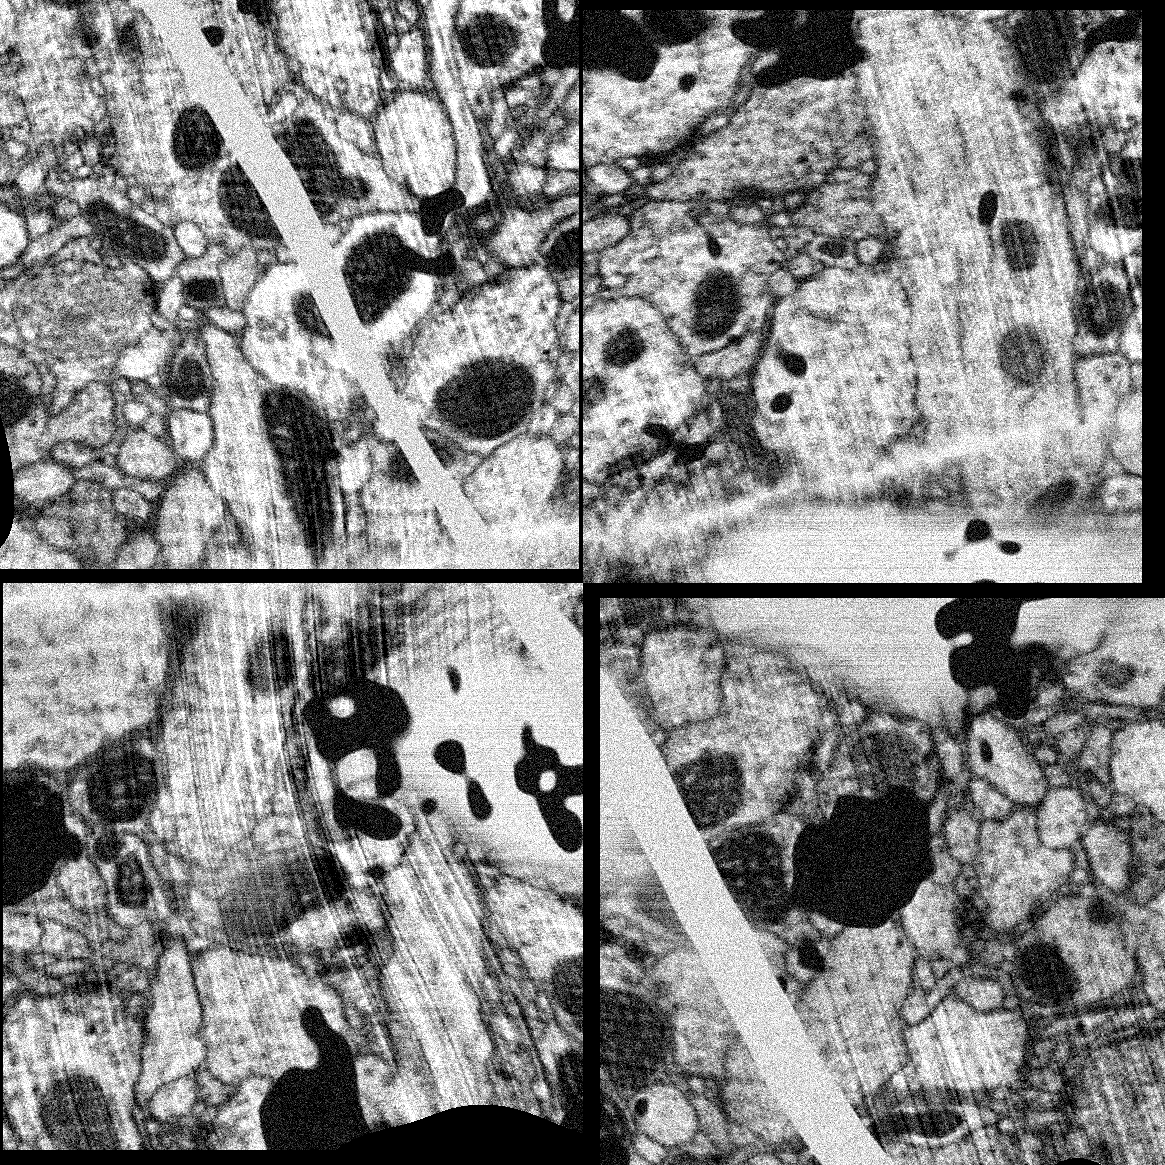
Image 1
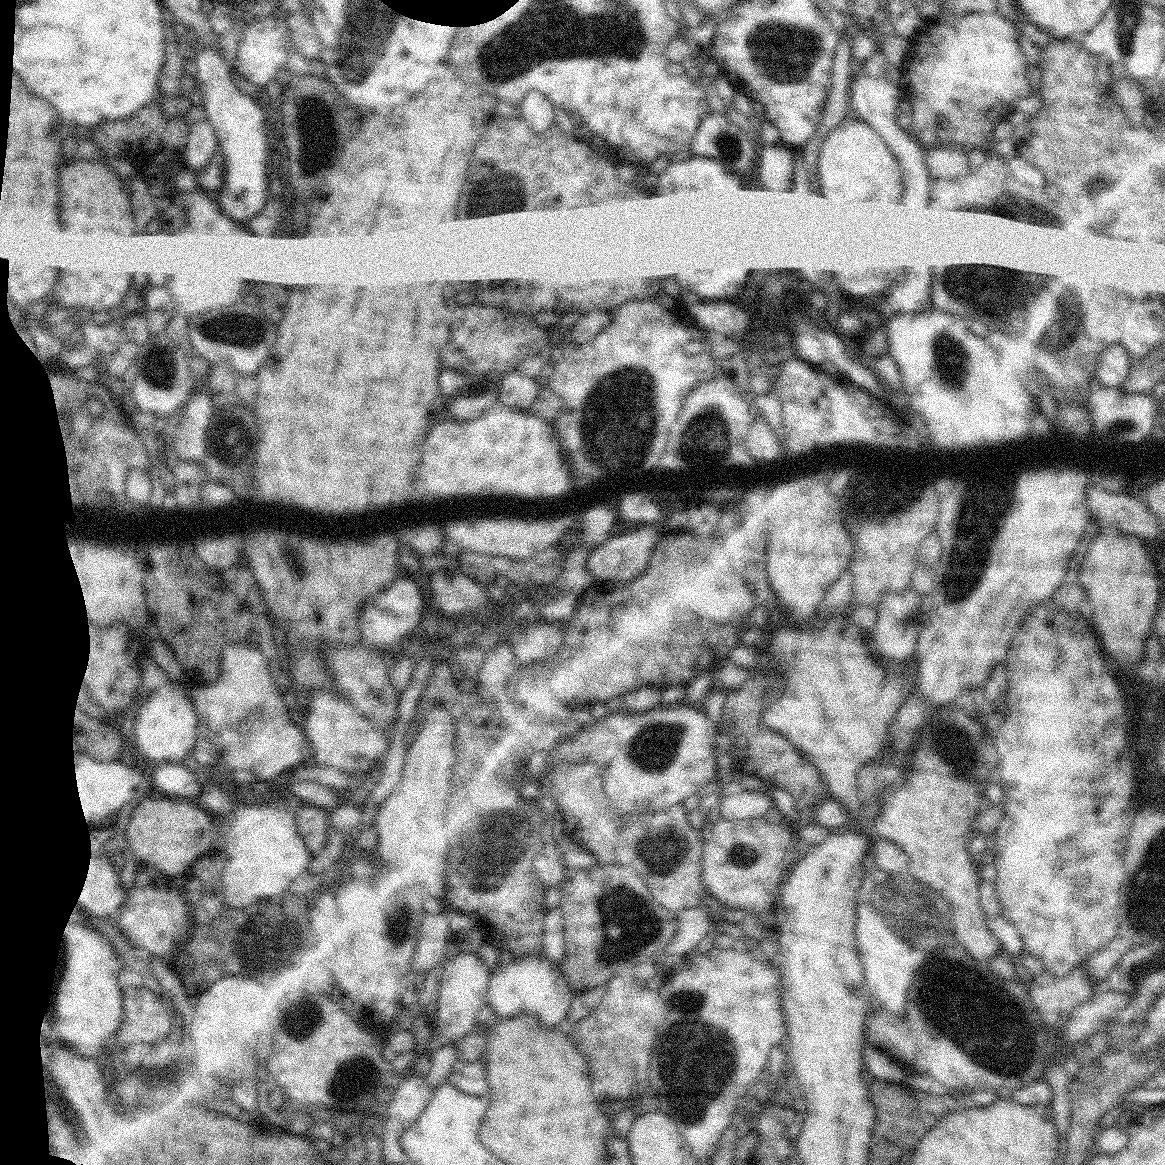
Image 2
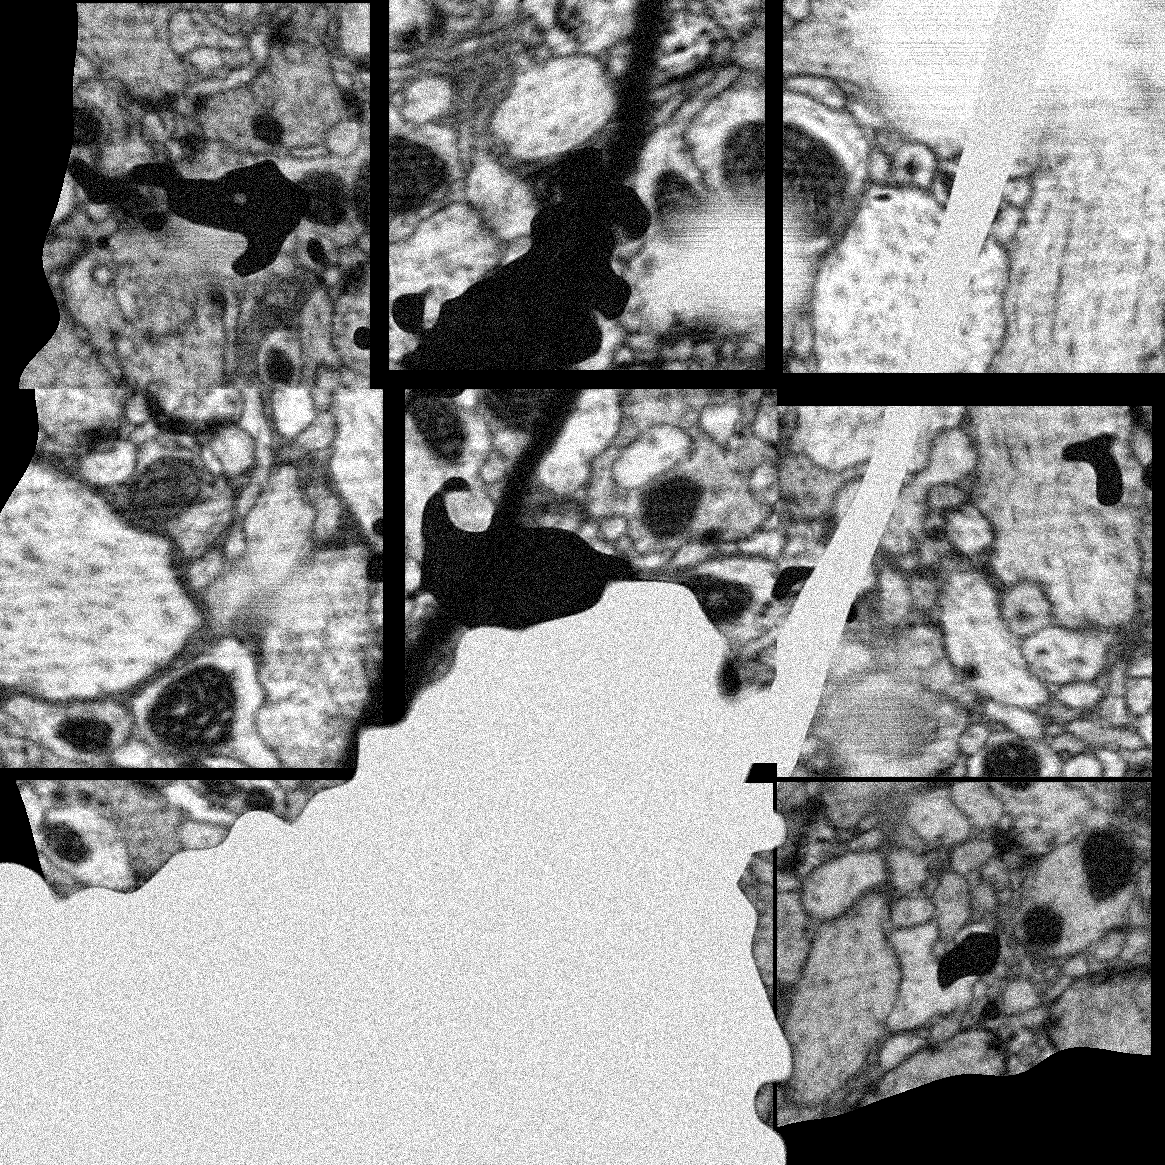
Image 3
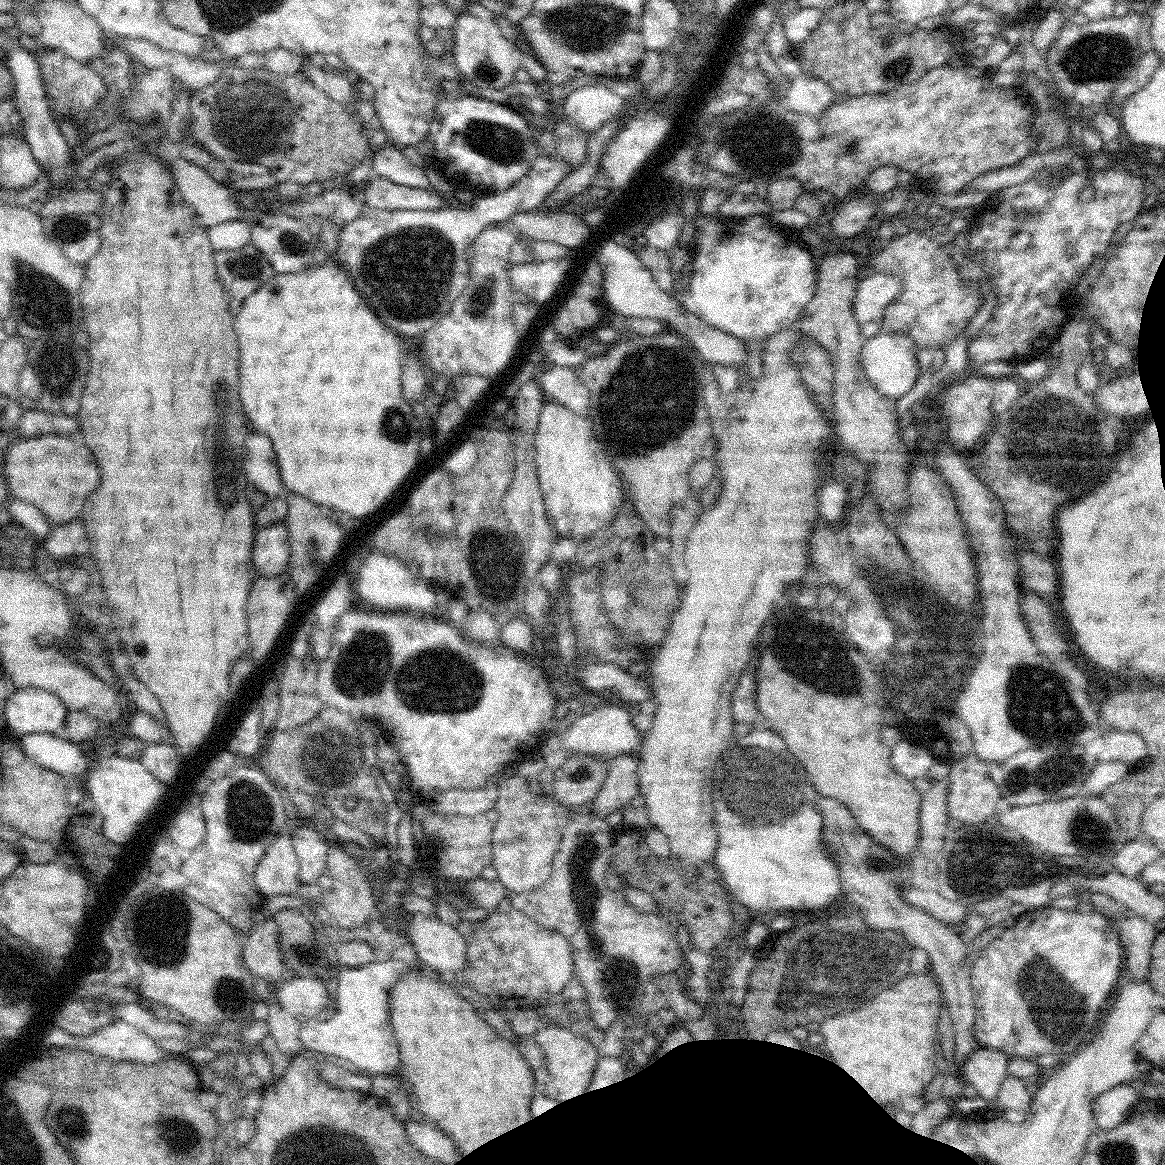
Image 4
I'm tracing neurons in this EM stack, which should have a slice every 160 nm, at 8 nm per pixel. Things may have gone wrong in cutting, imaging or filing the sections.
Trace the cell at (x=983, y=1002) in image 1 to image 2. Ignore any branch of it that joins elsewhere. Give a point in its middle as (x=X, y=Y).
(x=412, y=1095)

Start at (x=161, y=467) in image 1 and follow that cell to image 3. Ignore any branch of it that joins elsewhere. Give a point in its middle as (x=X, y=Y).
(x=237, y=450)

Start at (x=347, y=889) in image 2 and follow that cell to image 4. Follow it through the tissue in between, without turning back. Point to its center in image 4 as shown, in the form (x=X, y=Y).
(x=185, y=826)

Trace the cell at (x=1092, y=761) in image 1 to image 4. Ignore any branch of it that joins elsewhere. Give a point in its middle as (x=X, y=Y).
(x=161, y=762)

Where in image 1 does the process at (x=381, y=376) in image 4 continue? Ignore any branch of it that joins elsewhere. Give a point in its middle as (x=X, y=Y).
(x=839, y=378)

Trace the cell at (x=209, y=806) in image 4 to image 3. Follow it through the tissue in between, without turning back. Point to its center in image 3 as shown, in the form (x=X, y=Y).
(x=1044, y=816)

